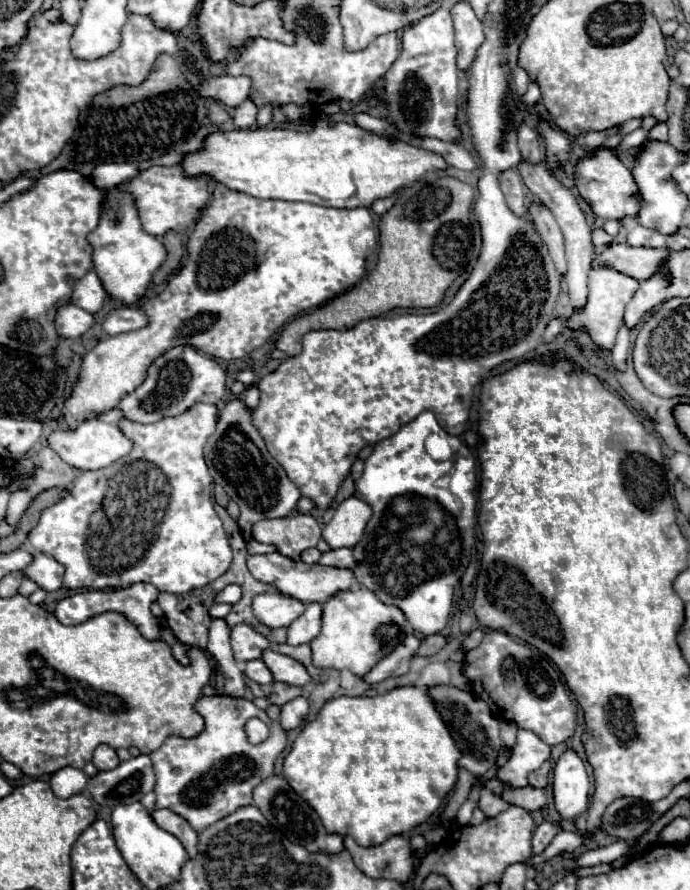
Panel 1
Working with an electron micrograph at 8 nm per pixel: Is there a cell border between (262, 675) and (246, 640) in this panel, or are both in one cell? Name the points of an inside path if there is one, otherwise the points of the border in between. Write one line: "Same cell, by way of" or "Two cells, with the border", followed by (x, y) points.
Two cells, with the border (243, 664), (247, 661), (252, 661), (261, 658)

